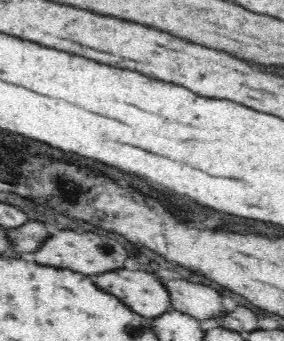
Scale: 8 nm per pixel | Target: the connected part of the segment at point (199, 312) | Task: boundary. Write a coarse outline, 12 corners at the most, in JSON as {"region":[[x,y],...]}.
{"region":[[161,279],[177,311],[199,321],[225,313],[215,289]]}

